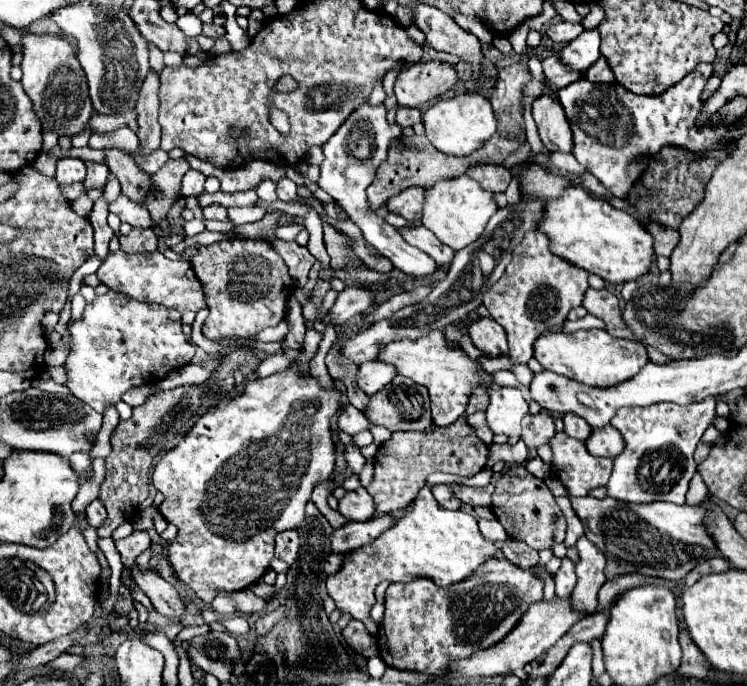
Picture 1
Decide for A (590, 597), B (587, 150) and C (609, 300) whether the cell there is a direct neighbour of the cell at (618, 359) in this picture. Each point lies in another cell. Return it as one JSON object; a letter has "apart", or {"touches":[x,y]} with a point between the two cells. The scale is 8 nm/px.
{"A":"apart","B":"apart","C":{"touches":[621,337]}}

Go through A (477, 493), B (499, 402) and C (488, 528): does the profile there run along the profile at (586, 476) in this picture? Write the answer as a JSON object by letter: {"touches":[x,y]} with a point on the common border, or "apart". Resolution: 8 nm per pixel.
{"A":"apart","B":"apart","C":"apart"}

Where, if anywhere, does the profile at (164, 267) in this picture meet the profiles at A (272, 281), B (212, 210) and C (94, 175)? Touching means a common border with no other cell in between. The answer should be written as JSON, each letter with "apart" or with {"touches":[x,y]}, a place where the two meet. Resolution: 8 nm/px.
{"A":{"touches":[200,283]},"B":"apart","C":"apart"}

